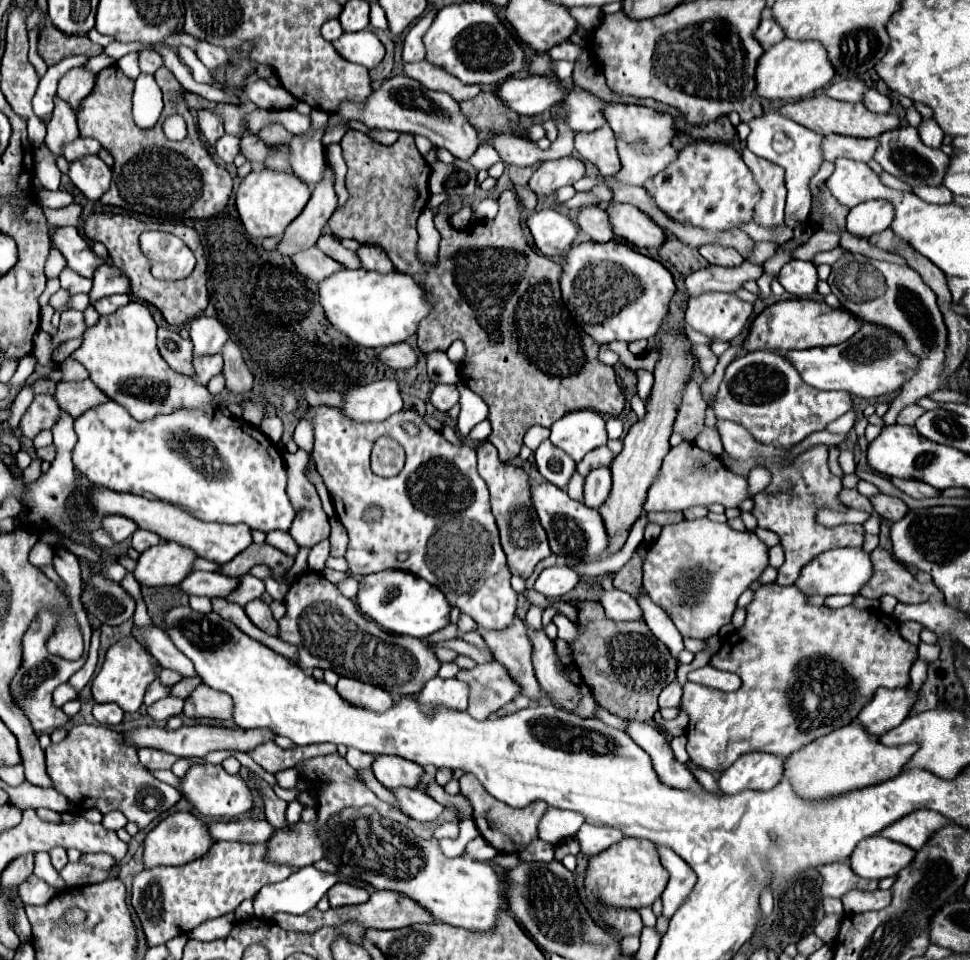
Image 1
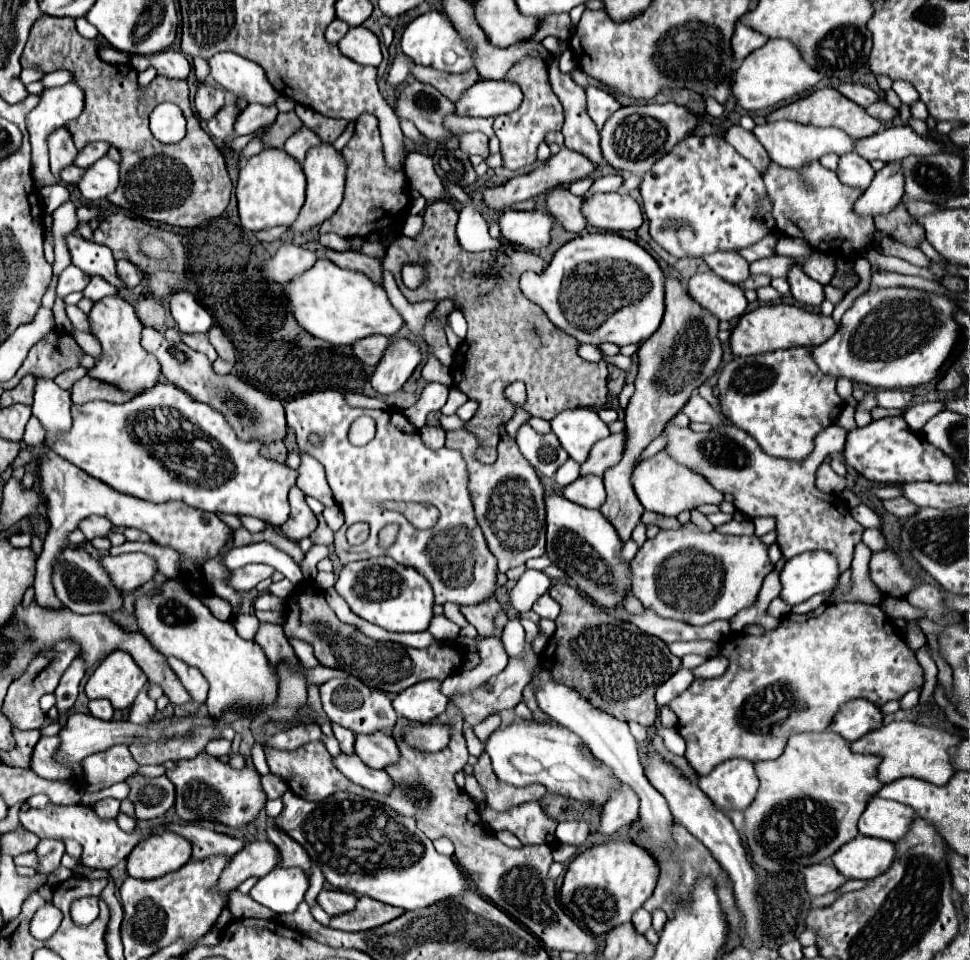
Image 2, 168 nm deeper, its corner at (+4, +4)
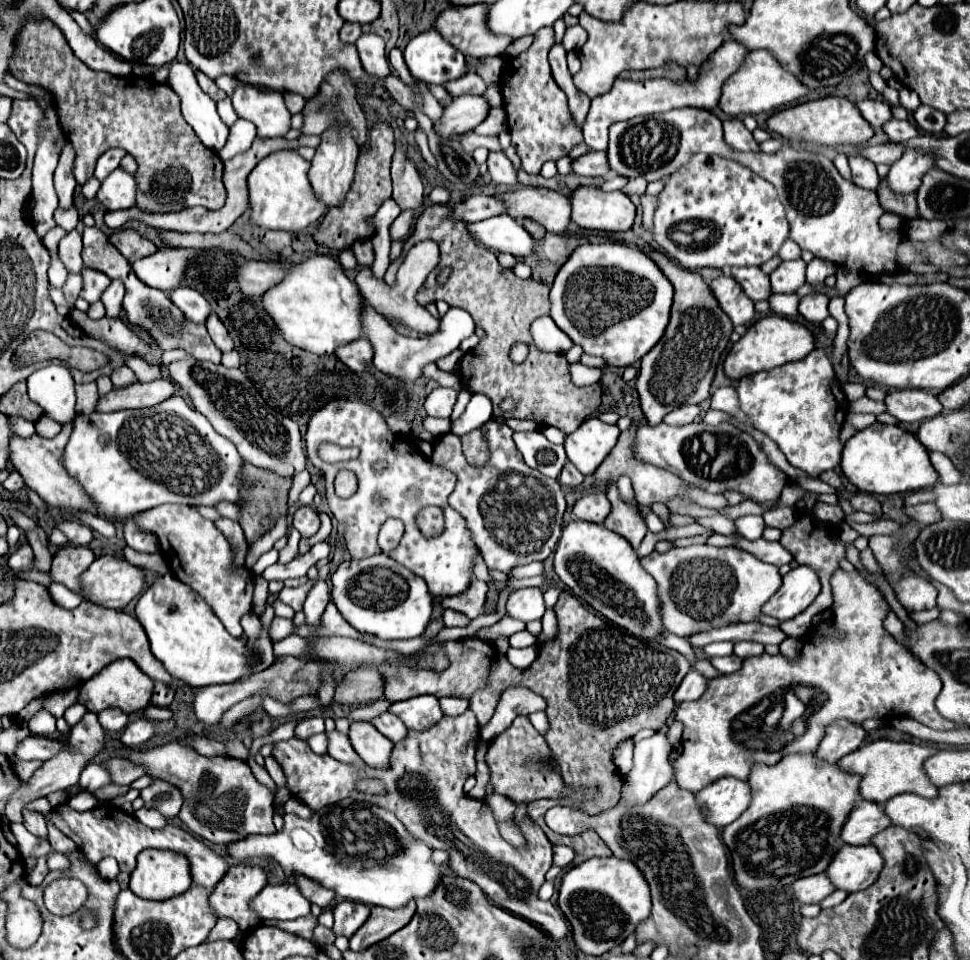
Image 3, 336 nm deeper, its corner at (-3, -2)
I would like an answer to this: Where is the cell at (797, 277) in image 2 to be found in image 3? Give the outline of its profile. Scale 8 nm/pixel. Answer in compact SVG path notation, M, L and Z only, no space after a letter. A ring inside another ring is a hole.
M815 292L815 294L809 294L809 296L801 298L799 312L805 320L809 320L813 324L821 324L829 316L827 304L829 304L829 298L821 292Z

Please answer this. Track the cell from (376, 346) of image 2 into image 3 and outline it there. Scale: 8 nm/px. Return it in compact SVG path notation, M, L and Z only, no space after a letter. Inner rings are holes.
M357 338L345 346L339 346L339 350L335 350L335 356L353 372L365 372L367 370L367 362L371 362L373 358L373 350L371 350L371 342L367 342L367 338Z

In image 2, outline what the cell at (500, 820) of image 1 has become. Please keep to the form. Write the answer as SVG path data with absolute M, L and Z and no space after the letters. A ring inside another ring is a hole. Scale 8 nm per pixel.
M484 752L480 754L480 758L474 766L474 778L478 780L480 788L484 790L486 798L488 798L486 800L488 806L492 806L492 810L496 810L496 812L504 812L504 810L510 810L512 806L520 806L524 802L540 800L546 796L546 788L540 788L540 784L532 784L528 788L512 788L508 784L500 784L500 780L496 780L490 760Z

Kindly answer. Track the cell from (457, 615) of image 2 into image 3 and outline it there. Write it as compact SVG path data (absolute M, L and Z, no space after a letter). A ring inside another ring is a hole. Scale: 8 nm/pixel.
M445 610L443 612L443 622L445 622L447 628L451 628L451 626L467 626L469 618L465 614L455 612L455 610Z

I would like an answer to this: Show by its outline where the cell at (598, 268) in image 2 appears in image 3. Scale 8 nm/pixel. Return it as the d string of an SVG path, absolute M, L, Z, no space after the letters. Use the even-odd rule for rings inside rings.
M585 242L573 250L569 260L557 272L549 298L551 318L575 344L583 348L585 354L603 358L607 366L625 368L639 362L665 334L669 324L669 310L673 304L673 286L659 270L659 266L641 250L615 242Z

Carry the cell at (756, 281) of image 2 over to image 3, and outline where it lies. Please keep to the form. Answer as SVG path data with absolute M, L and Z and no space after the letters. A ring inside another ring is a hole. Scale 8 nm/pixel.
M791 260L783 262L773 274L771 274L771 288L773 292L797 292L805 284L805 262Z

